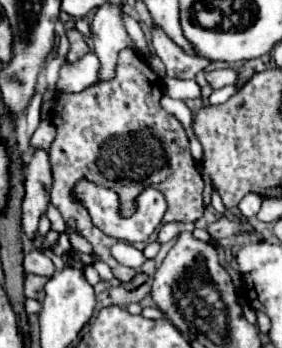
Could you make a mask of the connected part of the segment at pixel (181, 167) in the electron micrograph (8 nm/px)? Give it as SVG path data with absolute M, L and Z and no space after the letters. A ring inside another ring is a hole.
M121 50L115 78L99 82L99 86L89 86L77 94L61 92L51 108L51 122L57 128L57 136L49 148L53 166L51 204L61 212L67 228L83 236L93 246L93 254L75 252L79 262L93 264L95 260L103 260L121 282L129 282L135 276L135 270L119 264L111 256L109 250L115 240L95 228L87 210L81 210L81 206L71 200L71 188L81 178L111 188L111 182L127 180L141 184L143 176L147 176L145 182L163 192L167 200L165 222L195 222L203 216L203 178L191 156L185 128L173 114L159 106L161 96L161 78L151 70L151 66L133 50ZM161 172L165 176L157 178Z

